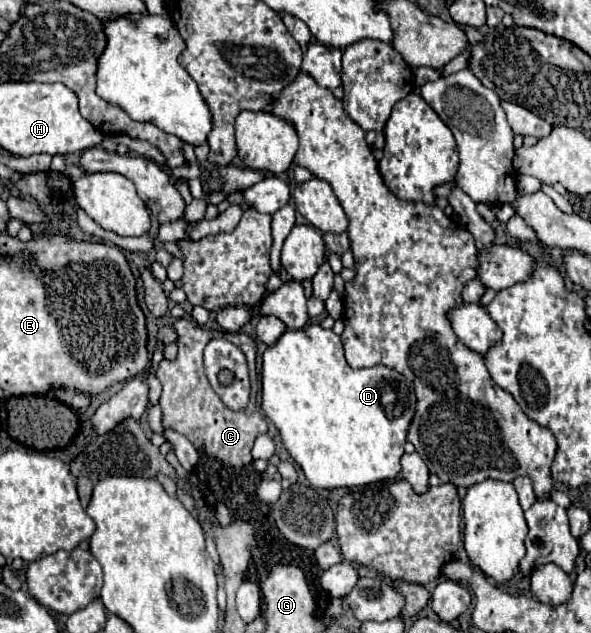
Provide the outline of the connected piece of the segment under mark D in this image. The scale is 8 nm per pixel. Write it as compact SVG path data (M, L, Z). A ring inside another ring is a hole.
M307 324L305 328L301 330L285 330L279 340L269 346L265 352L263 352L263 368L261 368L261 394L263 394L263 400L261 400L261 410L265 412L265 416L271 418L271 422L275 424L275 428L279 430L281 434L281 440L287 448L287 452L293 456L293 460L303 468L307 480L315 486L315 488L353 488L353 486L365 486L365 484L373 484L373 482L379 482L379 480L393 480L399 472L401 472L401 466L399 466L399 458L401 454L405 452L403 450L403 444L407 440L407 430L409 430L409 424L411 424L411 418L415 414L415 392L413 392L413 382L407 380L403 374L399 374L397 370L393 368L387 368L387 366L375 366L375 368L351 368L347 362L345 362L345 356L343 356L343 344L341 344L341 338L333 332L333 330L327 330L327 328L321 328L319 324Z

